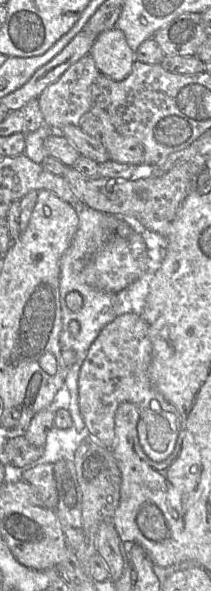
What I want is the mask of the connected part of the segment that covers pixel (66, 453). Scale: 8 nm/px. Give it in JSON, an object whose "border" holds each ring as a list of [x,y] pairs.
{"border":[[[74,426],[69,428],[52,427],[46,436],[43,445],[43,454],[37,460],[38,464],[52,463],[66,459],[74,462],[75,451],[81,441],[90,435],[87,426],[77,430]]]}

